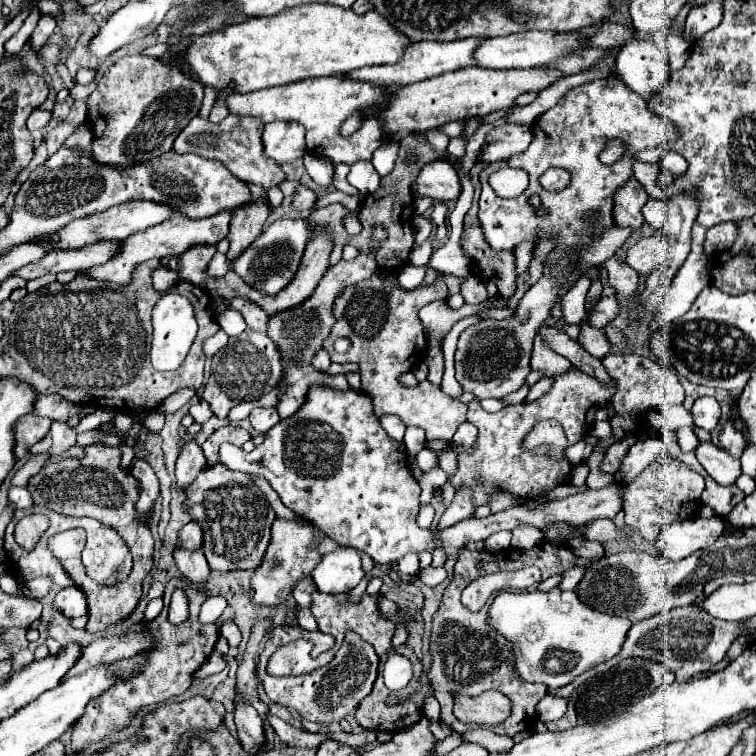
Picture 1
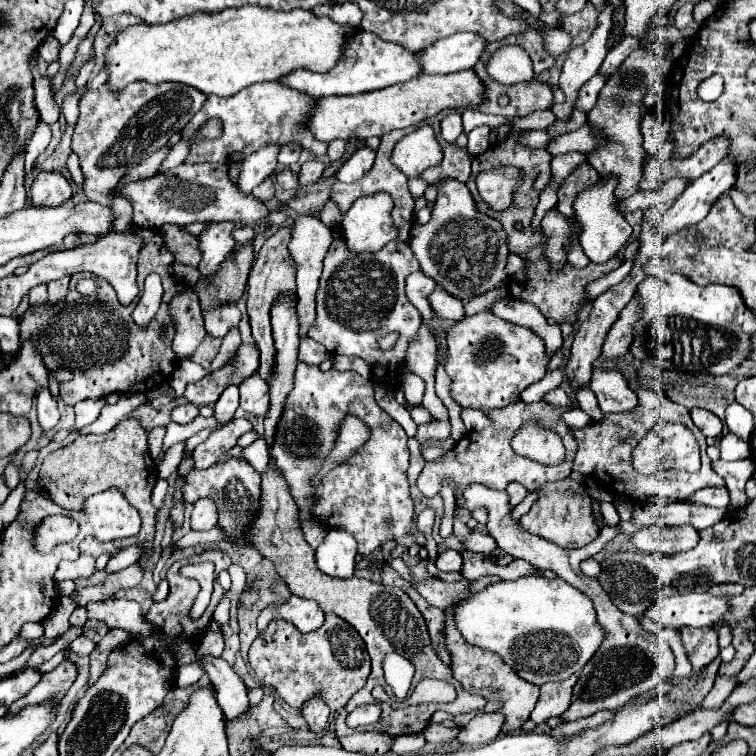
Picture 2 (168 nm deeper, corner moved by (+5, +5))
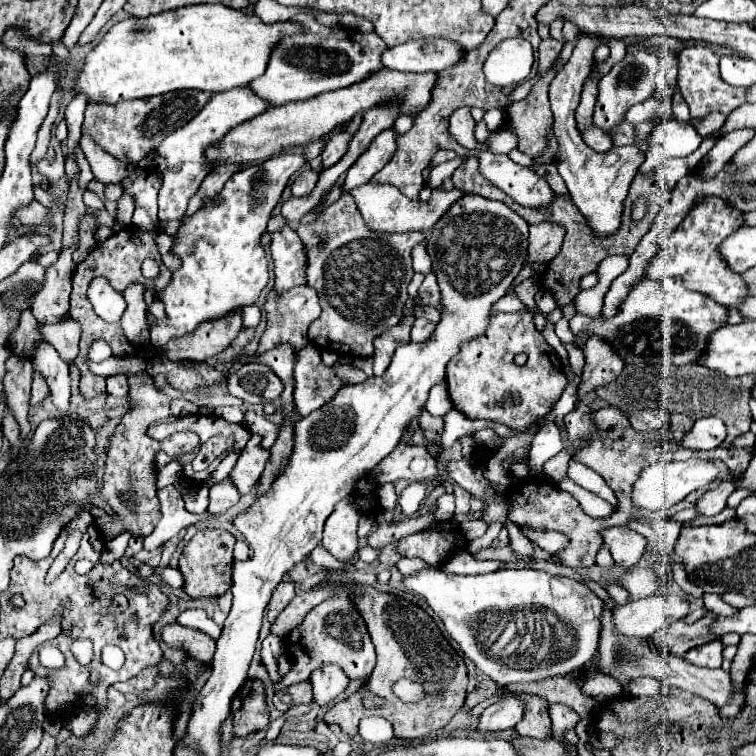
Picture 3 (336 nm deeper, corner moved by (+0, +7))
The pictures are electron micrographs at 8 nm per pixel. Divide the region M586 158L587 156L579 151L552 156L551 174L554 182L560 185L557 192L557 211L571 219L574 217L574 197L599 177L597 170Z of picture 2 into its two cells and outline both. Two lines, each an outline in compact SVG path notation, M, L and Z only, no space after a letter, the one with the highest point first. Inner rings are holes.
M579 151L558 154L554 157L552 156L550 166L554 182L560 185L560 183L563 182L563 180L565 180L565 178L567 178L579 164L587 161L586 158L587 156Z
M585 161L579 164L571 174L560 183L558 188L558 202L557 211L561 212L564 216L573 219L573 202L574 197L585 189L588 185L594 183L598 179L599 174L589 162Z

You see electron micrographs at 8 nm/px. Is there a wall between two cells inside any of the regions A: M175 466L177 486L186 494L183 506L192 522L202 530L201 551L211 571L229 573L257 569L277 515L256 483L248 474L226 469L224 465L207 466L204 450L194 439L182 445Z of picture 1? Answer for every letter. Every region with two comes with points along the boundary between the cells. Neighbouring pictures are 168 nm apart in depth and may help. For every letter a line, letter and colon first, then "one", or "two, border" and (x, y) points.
A: two, border (207, 466), (194, 478), (184, 490)

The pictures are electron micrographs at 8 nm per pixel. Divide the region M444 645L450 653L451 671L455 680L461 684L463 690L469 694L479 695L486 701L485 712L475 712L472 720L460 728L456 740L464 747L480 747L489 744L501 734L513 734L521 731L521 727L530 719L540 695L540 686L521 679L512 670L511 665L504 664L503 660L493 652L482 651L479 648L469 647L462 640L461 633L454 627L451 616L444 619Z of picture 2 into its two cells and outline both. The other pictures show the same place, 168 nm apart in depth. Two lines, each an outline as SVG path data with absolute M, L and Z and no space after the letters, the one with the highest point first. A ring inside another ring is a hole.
M451 616L444 619L444 645L450 653L451 671L455 680L461 684L463 690L469 694L479 695L486 701L485 712L502 712L506 716L501 734L513 734L521 731L521 727L530 719L540 695L540 686L521 679L512 670L511 665L504 664L503 660L493 652L482 651L479 648L469 647L462 640L461 633L454 627Z
M475 712L472 720L460 728L456 740L464 747L480 747L501 735L506 716L502 712Z

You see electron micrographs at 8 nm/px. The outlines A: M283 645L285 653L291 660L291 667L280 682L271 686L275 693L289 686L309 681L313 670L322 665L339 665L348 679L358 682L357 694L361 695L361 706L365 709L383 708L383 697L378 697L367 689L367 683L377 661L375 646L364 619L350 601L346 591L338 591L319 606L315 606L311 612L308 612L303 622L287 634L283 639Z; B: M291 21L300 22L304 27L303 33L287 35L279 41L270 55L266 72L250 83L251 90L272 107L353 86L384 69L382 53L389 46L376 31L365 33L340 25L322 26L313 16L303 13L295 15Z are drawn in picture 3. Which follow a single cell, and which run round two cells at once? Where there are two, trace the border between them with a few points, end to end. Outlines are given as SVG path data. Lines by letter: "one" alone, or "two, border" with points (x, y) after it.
A: one
B: one

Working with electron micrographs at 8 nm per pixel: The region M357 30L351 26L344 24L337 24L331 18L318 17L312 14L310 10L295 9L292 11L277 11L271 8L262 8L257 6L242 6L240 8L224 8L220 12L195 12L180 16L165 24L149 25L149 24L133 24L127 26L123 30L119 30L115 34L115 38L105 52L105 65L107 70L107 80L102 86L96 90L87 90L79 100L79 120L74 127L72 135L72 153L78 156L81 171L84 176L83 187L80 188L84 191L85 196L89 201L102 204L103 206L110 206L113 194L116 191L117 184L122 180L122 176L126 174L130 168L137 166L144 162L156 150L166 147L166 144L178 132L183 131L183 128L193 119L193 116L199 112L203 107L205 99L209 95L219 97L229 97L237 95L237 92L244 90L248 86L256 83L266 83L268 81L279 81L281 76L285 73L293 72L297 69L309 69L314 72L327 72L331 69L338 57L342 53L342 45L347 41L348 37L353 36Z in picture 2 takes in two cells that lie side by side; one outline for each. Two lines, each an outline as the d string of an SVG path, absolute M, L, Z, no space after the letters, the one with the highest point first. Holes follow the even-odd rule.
M257 6L224 8L220 12L195 12L180 16L165 24L133 24L115 34L105 52L107 70L106 87L112 95L118 95L132 83L180 83L195 88L203 94L219 97L237 95L237 92L256 83L279 81L285 73L297 69L327 72L342 53L342 45L357 30L337 24L331 18L318 17L310 10L295 9L277 11Z
M106 83L96 90L87 90L79 100L79 120L72 135L72 153L78 156L81 171L84 176L83 187L89 201L110 206L117 184L130 168L144 162L156 150L166 147L166 144L193 119L193 116L203 107L208 96L192 87L180 83L161 83L154 86L149 83L132 83L118 95L112 95Z

